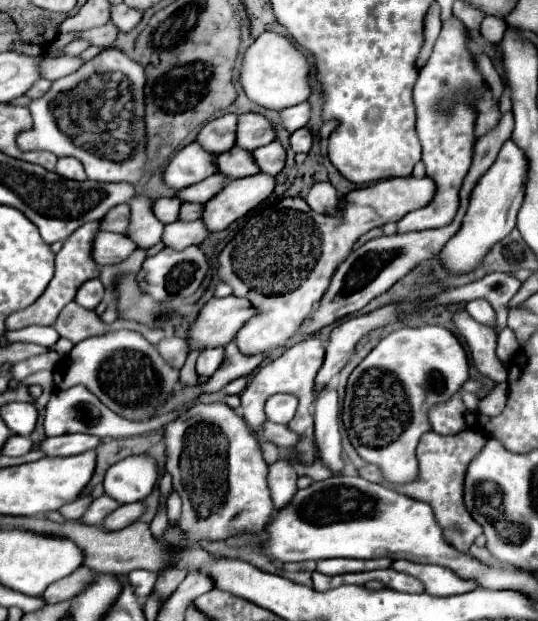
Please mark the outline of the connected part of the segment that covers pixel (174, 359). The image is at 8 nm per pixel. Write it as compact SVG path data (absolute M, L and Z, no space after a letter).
M168 337L168 339L162 339L158 345L156 345L158 353L162 355L162 359L174 367L174 369L180 369L188 357L188 347L186 347L186 341L180 339L180 337Z

